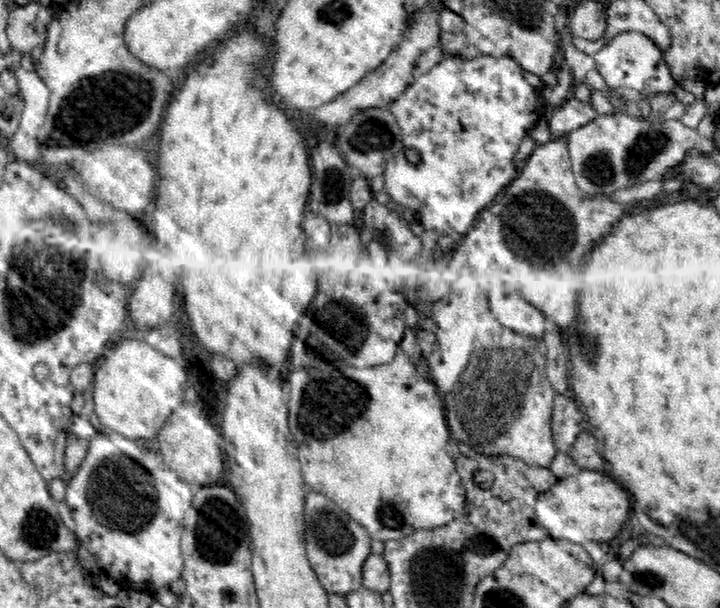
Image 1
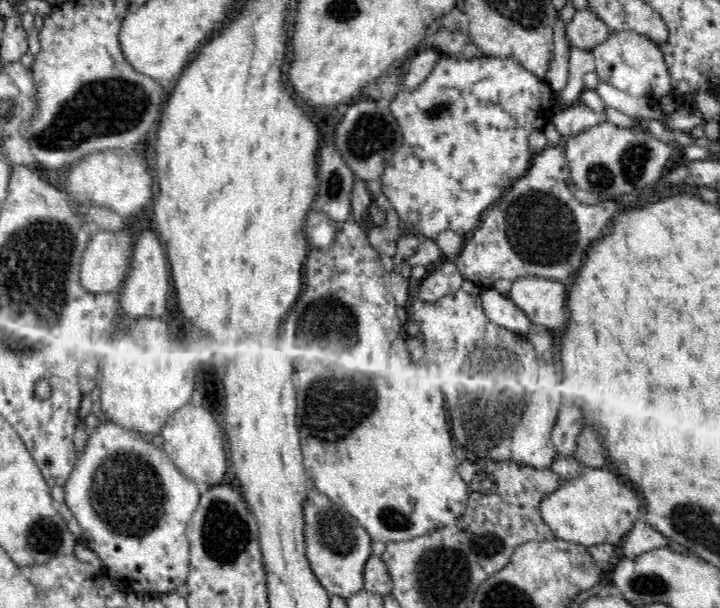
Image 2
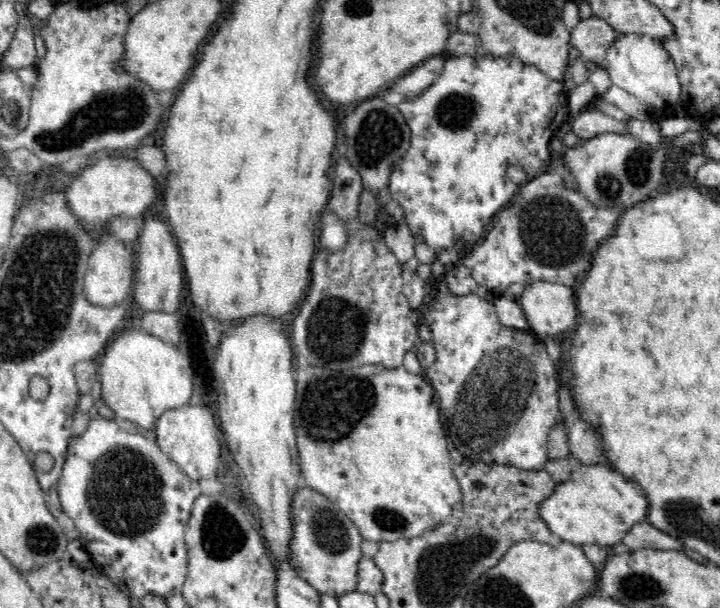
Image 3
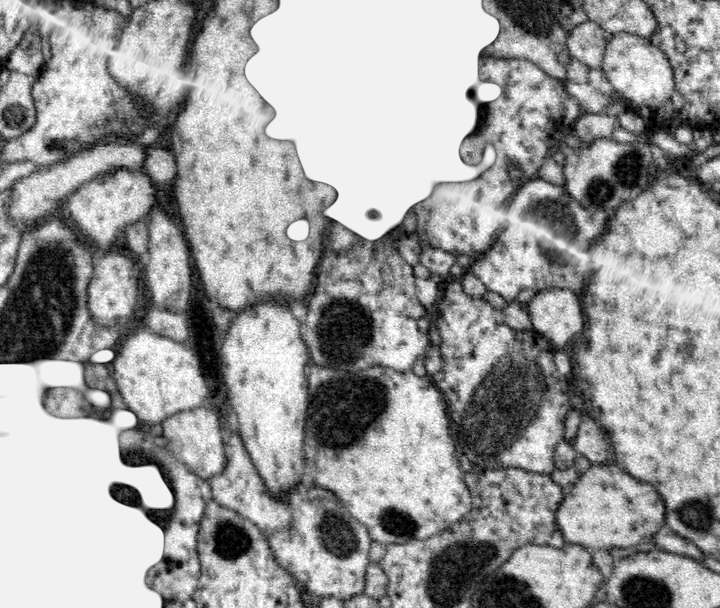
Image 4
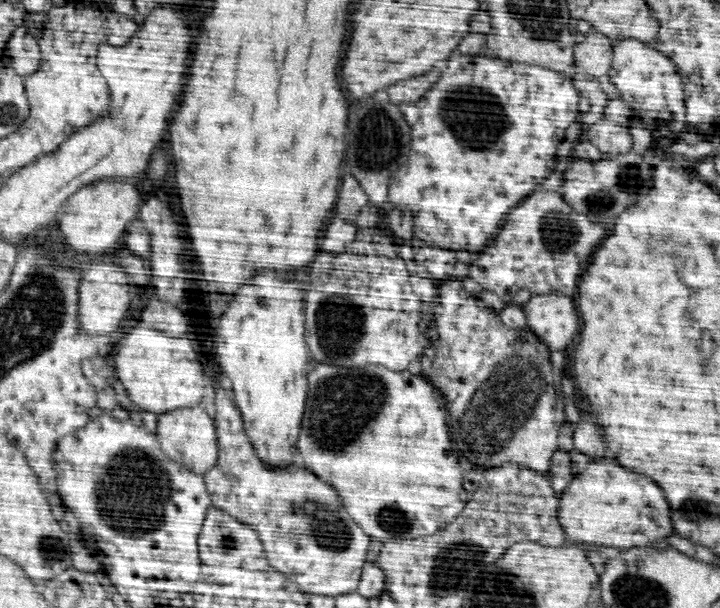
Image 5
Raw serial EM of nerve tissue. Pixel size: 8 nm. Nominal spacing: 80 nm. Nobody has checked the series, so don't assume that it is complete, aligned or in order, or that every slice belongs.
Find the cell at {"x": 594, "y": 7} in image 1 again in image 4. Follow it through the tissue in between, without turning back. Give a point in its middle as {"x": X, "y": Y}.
{"x": 587, "y": 42}

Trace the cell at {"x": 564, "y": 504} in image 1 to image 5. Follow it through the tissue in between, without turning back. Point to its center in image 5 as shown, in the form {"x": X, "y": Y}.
{"x": 606, "y": 505}

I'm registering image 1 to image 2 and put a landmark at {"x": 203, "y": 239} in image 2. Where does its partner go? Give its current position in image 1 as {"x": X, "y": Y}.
{"x": 204, "y": 241}

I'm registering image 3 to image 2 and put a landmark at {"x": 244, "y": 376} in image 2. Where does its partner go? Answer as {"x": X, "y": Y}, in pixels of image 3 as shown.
{"x": 236, "y": 376}

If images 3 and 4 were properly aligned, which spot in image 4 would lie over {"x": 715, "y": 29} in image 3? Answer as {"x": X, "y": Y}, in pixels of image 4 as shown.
{"x": 709, "y": 26}

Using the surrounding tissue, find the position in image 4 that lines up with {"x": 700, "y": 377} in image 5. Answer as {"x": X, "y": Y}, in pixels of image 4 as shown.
{"x": 706, "y": 380}

